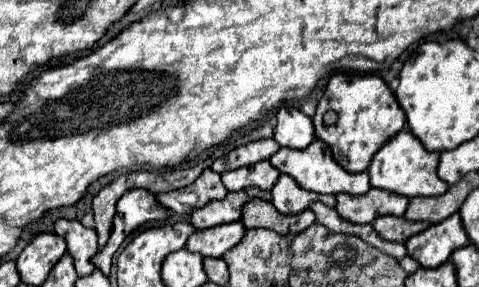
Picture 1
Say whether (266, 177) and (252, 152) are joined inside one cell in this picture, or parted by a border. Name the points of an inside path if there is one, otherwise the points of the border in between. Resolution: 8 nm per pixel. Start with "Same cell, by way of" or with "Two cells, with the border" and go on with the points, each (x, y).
Two cells, with the border (221, 175), (230, 170), (237, 170), (238, 168), (251, 166), (262, 160), (270, 159)

